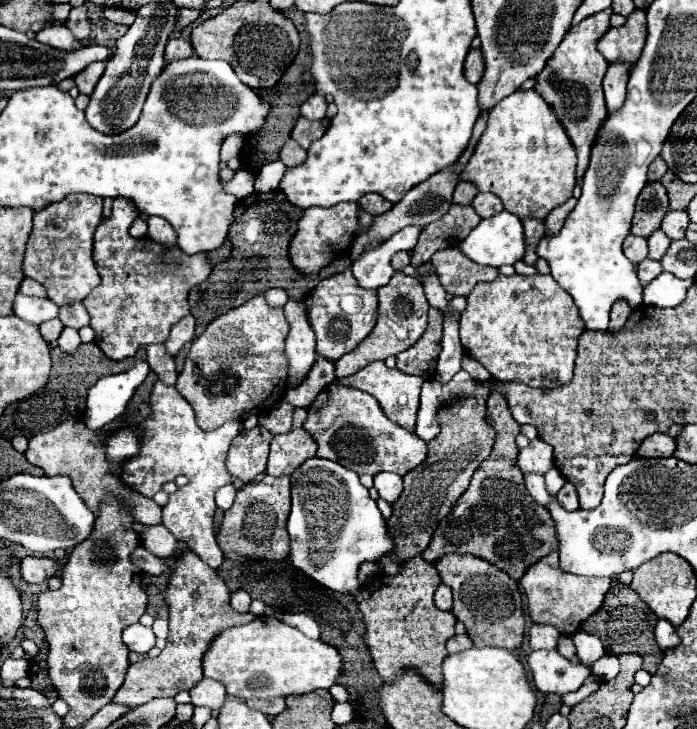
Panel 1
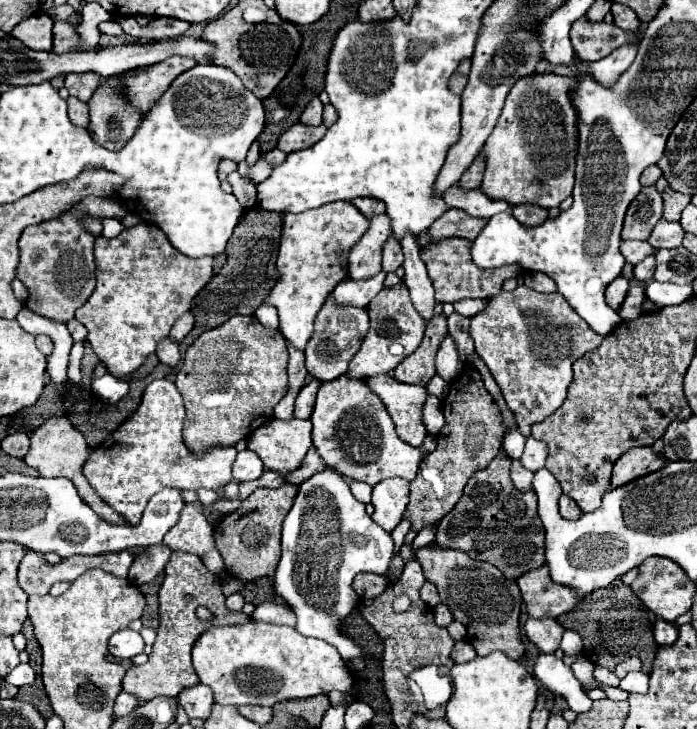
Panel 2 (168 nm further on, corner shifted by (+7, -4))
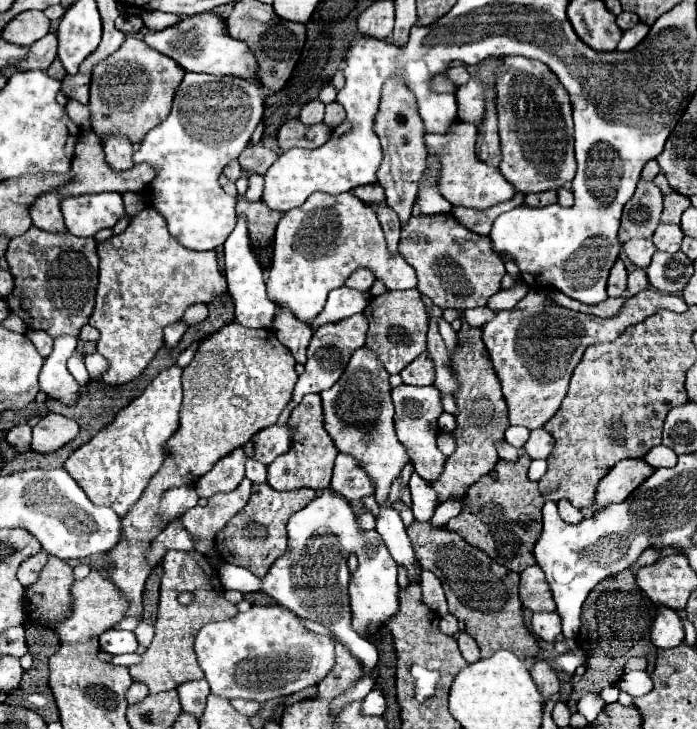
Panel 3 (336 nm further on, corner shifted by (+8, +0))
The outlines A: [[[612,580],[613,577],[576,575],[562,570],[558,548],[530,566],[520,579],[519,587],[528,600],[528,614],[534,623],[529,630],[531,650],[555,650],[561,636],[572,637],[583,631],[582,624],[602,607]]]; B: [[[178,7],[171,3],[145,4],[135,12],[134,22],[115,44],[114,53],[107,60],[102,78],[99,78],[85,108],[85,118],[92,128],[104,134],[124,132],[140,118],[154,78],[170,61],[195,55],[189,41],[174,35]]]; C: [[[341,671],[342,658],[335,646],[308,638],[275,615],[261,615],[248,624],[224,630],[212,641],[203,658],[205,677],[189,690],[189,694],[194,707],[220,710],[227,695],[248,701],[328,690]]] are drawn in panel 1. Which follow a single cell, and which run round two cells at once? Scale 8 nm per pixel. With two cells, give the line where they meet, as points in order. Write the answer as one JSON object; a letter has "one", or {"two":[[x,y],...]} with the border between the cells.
{"A":{"two":[[534,623],[552,625],[561,635]]},"B":{"two":[[174,35],[164,46],[164,59],[166,63]]},"C":{"two":[[205,677],[212,677],[218,681],[225,688],[227,694]]}}

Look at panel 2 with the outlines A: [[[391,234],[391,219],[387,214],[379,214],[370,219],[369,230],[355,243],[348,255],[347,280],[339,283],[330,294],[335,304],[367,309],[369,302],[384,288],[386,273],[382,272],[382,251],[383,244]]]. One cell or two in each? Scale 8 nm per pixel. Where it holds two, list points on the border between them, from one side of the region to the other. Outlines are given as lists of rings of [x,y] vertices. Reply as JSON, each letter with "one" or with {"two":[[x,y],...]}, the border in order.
{"A":{"two":[[381,271],[366,279],[347,279]]}}

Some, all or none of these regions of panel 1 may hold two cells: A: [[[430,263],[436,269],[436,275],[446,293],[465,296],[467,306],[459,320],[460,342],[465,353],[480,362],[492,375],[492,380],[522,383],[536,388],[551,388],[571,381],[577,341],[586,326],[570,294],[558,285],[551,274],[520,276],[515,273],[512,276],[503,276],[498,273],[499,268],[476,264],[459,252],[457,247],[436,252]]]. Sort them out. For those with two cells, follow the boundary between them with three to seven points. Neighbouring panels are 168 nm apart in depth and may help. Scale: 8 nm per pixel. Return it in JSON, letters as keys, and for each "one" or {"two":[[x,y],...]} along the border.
{"A":{"two":[[499,275],[488,281],[479,281],[465,297]]}}

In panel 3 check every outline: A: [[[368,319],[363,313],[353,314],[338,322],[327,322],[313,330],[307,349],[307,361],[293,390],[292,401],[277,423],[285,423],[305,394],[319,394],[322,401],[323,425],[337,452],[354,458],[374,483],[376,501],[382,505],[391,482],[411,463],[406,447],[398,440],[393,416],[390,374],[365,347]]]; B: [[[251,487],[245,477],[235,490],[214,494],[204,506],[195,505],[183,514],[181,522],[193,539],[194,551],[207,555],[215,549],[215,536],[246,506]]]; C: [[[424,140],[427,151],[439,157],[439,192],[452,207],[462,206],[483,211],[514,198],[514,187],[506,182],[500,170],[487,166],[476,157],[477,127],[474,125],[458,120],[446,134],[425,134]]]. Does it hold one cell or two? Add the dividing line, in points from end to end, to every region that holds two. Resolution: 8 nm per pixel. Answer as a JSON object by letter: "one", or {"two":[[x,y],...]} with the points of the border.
{"A":{"two":[[364,347],[358,347],[351,354],[337,380],[328,388],[318,393]]},"B":"one","C":"one"}

